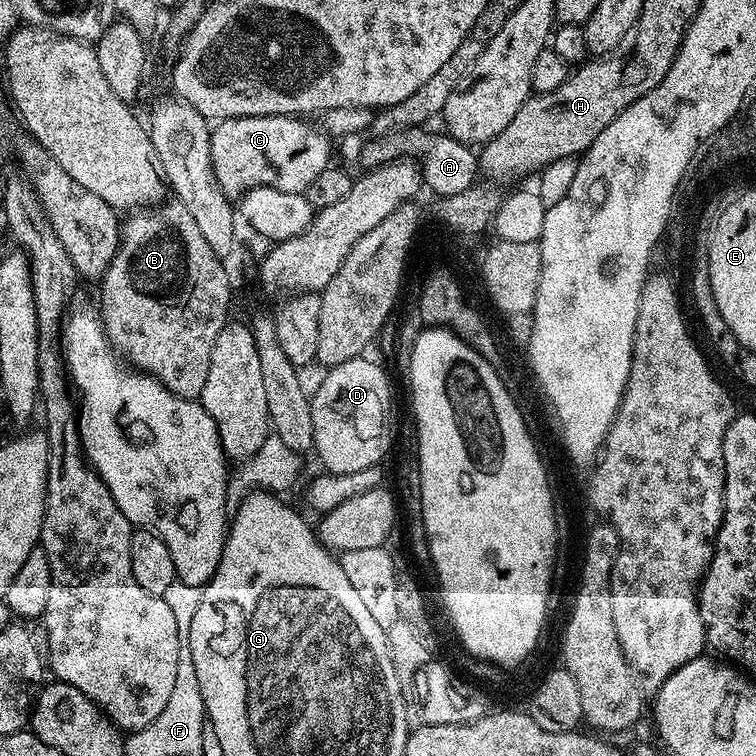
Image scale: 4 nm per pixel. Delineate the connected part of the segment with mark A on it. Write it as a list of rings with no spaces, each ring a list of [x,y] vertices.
[[[423,127],[405,128],[399,134],[384,134],[380,140],[372,140],[360,152],[360,160],[364,166],[377,166],[386,164],[390,160],[401,157],[411,158],[418,162],[423,183],[428,184],[437,192],[437,197],[443,198],[462,194],[462,190],[472,187],[478,180],[478,156],[469,145],[458,142],[447,134],[431,136],[424,132]]]

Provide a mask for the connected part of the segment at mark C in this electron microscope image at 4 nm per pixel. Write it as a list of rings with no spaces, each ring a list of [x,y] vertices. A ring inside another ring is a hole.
[[[243,116],[219,121],[210,132],[210,158],[225,196],[239,198],[258,186],[307,193],[310,182],[330,166],[333,141],[327,132],[306,121],[294,116]]]

